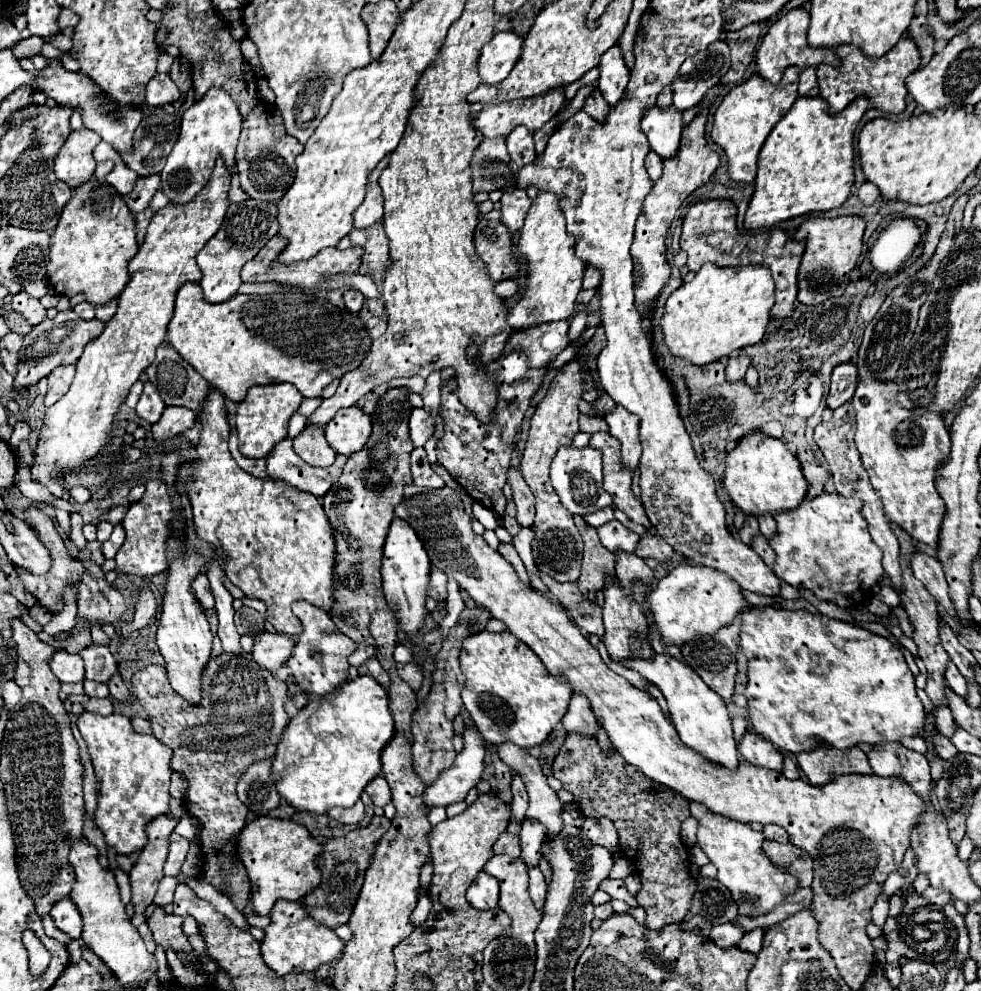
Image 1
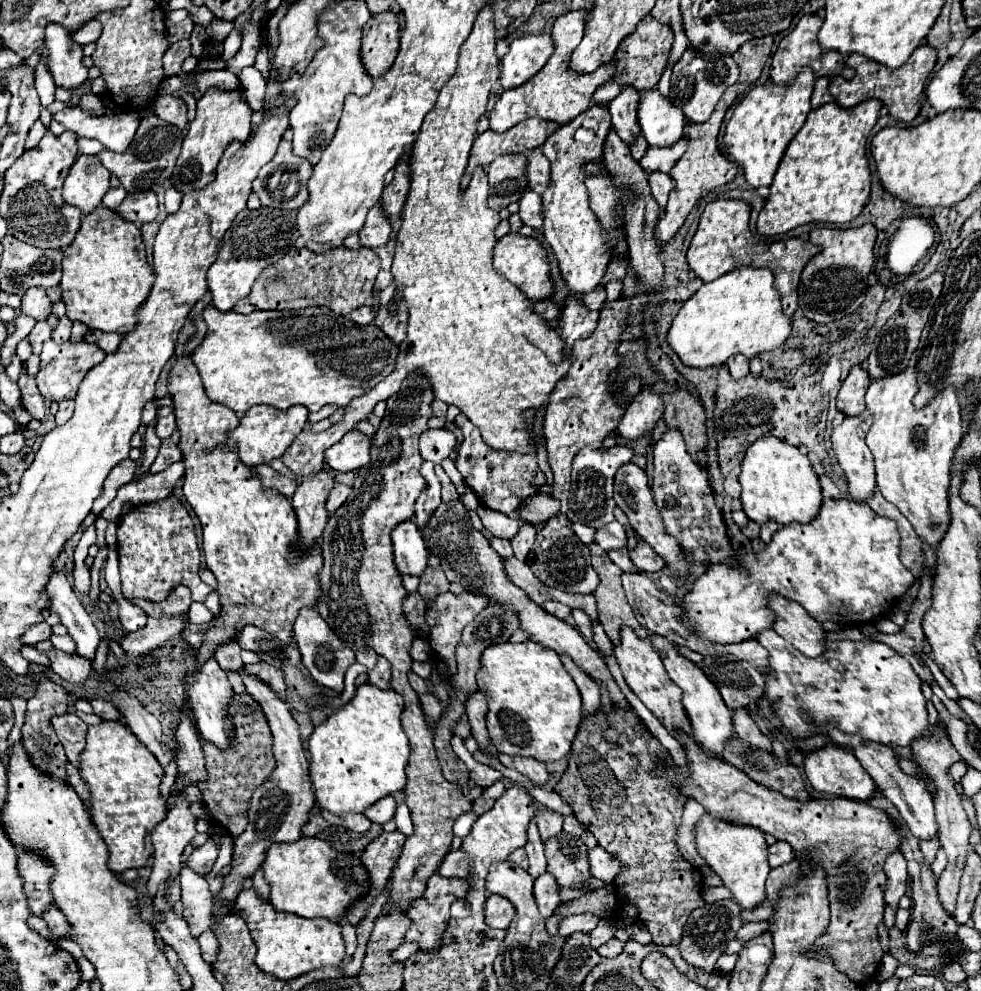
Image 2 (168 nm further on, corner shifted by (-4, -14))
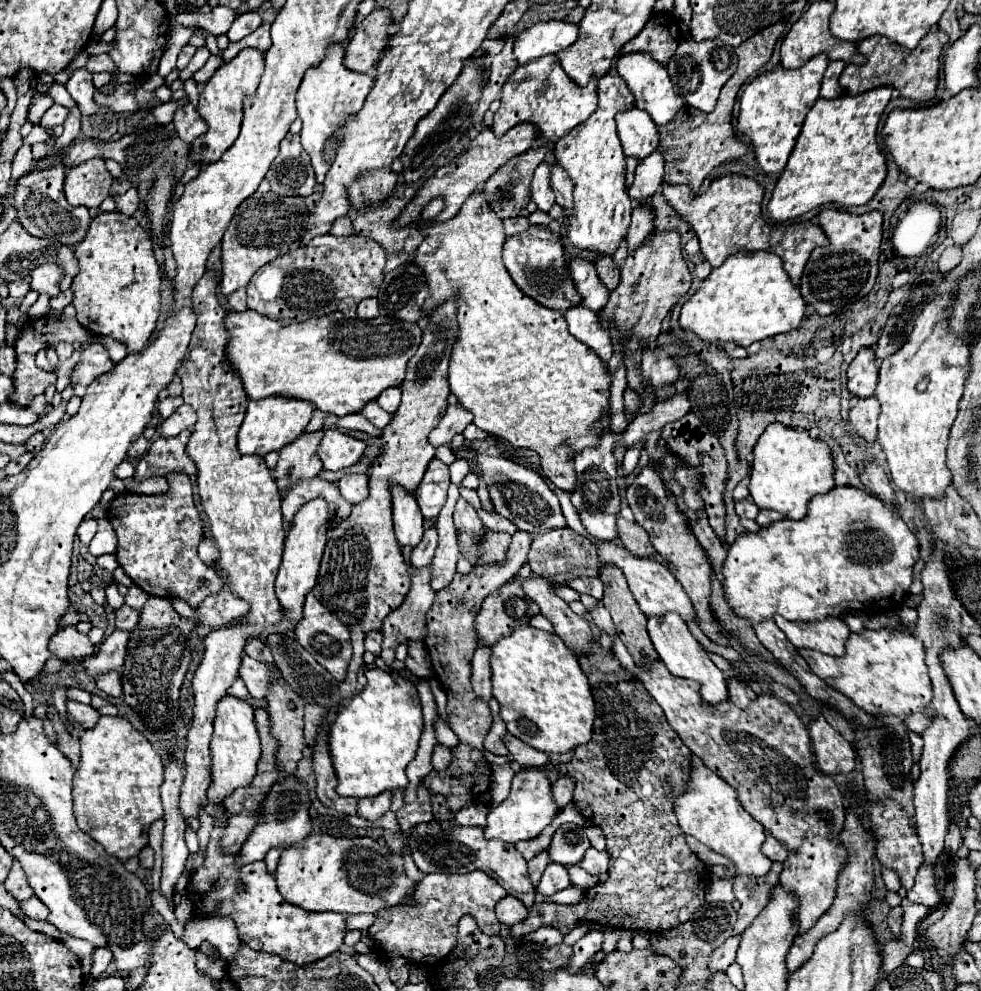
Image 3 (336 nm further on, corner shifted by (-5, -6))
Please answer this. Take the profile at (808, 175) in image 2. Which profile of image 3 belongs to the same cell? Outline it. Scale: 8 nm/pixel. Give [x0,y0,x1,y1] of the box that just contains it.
[768,86,890,222]

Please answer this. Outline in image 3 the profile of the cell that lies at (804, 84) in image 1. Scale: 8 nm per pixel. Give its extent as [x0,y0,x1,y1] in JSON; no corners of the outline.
[820,62,846,98]

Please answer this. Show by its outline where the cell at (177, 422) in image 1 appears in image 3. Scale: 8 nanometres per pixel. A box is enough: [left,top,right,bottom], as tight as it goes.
[136,430,196,478]

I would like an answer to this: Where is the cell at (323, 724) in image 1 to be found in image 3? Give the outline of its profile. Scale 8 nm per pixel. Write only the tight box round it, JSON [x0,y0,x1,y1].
[328,668,422,798]

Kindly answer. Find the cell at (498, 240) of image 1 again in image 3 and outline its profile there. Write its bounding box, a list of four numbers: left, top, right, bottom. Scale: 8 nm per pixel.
[504,226,580,310]

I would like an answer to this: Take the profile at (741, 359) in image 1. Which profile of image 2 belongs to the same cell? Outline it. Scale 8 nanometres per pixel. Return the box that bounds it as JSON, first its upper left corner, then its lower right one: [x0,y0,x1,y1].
[725,356,749,378]

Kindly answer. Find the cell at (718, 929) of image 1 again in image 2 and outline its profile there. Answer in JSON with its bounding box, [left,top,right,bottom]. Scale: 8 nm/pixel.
[717,954,737,974]

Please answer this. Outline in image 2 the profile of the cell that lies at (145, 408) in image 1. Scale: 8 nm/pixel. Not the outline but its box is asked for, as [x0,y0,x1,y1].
[155,406,177,440]

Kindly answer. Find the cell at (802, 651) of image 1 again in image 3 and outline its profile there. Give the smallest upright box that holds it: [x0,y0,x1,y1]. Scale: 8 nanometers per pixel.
[798,630,932,718]

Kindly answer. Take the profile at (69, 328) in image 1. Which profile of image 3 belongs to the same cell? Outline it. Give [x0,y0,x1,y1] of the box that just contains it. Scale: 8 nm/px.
[70,342,114,398]

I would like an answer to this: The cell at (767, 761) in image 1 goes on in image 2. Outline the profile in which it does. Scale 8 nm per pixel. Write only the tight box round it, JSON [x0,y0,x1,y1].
[733,708,771,752]

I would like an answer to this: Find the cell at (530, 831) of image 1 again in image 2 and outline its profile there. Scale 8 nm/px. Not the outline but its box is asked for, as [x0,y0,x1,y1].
[535,810,563,840]

